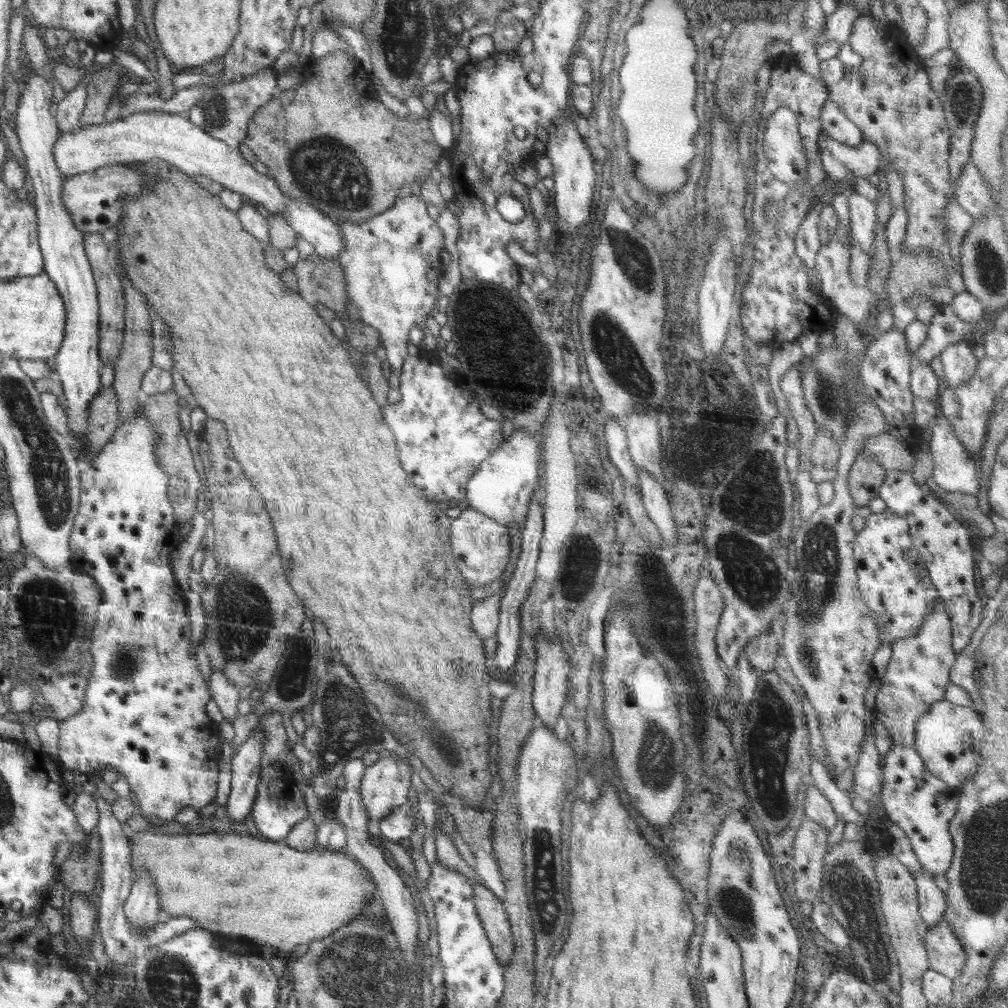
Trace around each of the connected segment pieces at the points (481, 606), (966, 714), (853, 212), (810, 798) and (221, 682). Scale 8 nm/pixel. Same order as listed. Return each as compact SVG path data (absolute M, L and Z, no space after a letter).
M494 593L476 601L471 610L472 630L482 639L492 638L499 627L501 596Z
M944 699L932 704L929 711L916 721L913 748L934 776L957 790L974 776L976 767L984 761L984 733L981 715L974 707L949 703Z
M849 192L849 215L851 236L871 259L877 223L876 205L867 196Z
M810 776L803 783L806 786L806 798L804 798L805 818L821 824L824 832L828 835L836 824L837 814L834 812L830 801L816 788Z
M212 667L209 693L222 711L224 720L231 723L239 716L237 707L240 702L239 688L220 670Z

